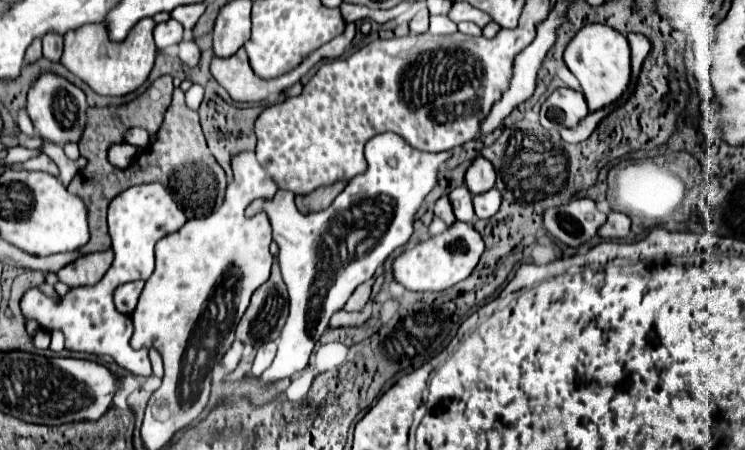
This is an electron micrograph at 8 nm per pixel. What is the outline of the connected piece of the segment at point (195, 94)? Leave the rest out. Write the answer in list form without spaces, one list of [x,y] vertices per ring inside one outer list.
[[[192,85],[192,87],[186,91],[186,105],[188,105],[190,109],[198,109],[200,103],[202,103],[202,99],[204,99],[204,87]]]

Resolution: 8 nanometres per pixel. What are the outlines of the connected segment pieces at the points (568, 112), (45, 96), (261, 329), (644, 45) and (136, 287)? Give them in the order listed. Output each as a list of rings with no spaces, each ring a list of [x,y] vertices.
[[[568,87],[556,89],[540,109],[540,125],[544,129],[560,129],[560,127],[576,127],[580,119],[588,115],[588,107],[584,95],[580,91],[572,91]]]
[[[52,73],[42,75],[28,91],[26,111],[34,123],[34,129],[44,141],[50,141],[54,145],[78,143],[82,139],[84,127],[86,127],[86,109],[88,109],[86,95],[70,81]]]
[[[272,265],[270,279],[260,285],[250,301],[248,311],[236,327],[236,339],[244,345],[258,347],[278,339],[288,317],[288,293],[280,277],[280,267]]]
[[[630,33],[628,41],[630,41],[630,47],[632,47],[632,53],[640,53],[640,55],[648,55],[650,53],[650,41],[644,35]]]
[[[132,281],[132,283],[124,283],[114,291],[114,305],[120,313],[130,315],[136,309],[138,297],[142,293],[144,281]]]

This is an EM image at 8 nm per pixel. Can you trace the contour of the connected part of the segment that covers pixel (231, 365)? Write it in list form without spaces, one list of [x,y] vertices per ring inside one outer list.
[[[234,341],[234,345],[226,351],[226,355],[222,359],[222,365],[224,365],[226,373],[232,373],[236,369],[236,365],[238,365],[238,361],[242,357],[242,349],[244,349],[244,345],[240,341]]]

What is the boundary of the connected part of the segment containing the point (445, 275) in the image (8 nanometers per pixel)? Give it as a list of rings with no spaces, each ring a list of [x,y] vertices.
[[[456,221],[448,231],[406,249],[394,261],[394,279],[408,291],[444,291],[460,281],[464,281],[478,265],[484,253],[484,241],[480,233],[468,225]]]

